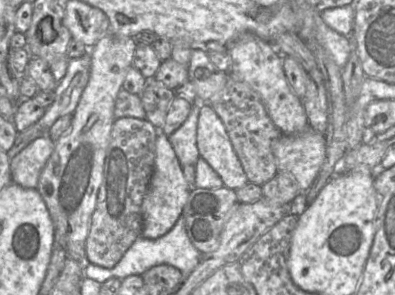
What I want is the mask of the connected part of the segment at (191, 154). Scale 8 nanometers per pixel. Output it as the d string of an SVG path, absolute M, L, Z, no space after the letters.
M196 96L186 121L168 137L182 167L195 165L200 158L197 147L197 126L202 107Z

